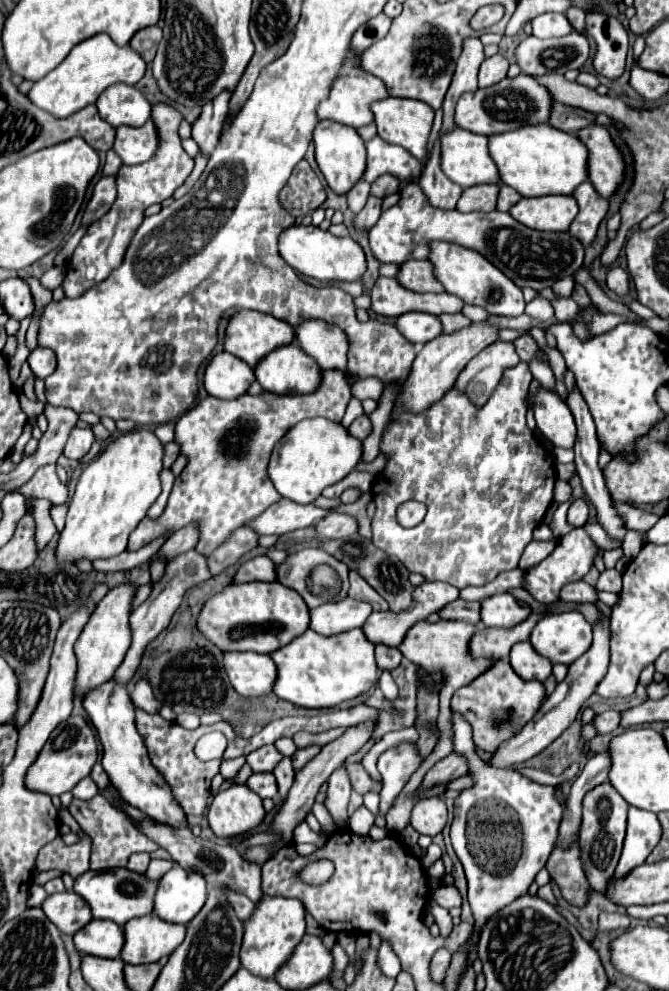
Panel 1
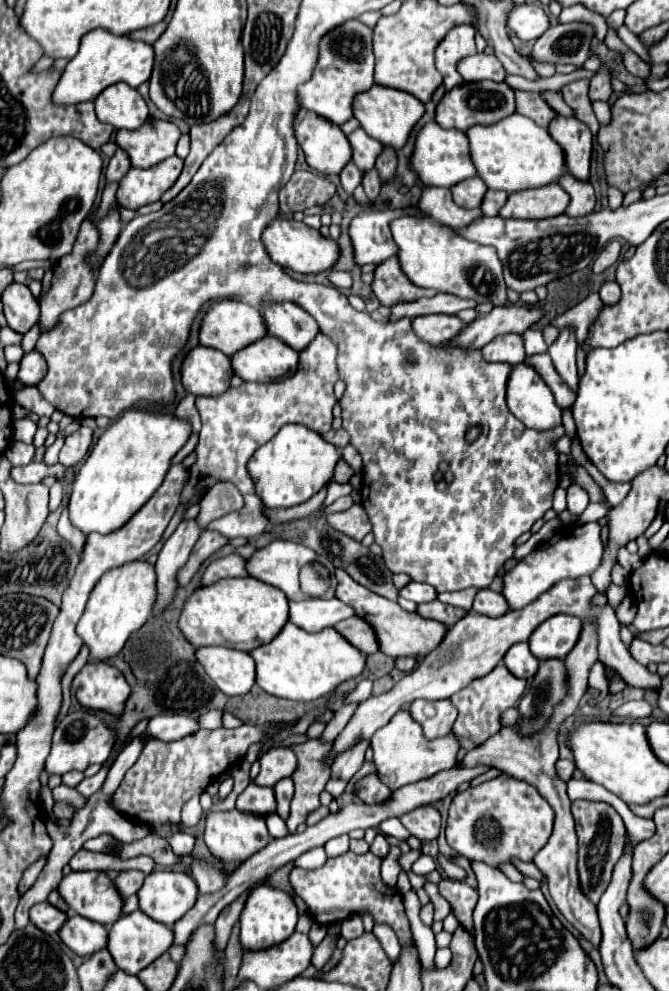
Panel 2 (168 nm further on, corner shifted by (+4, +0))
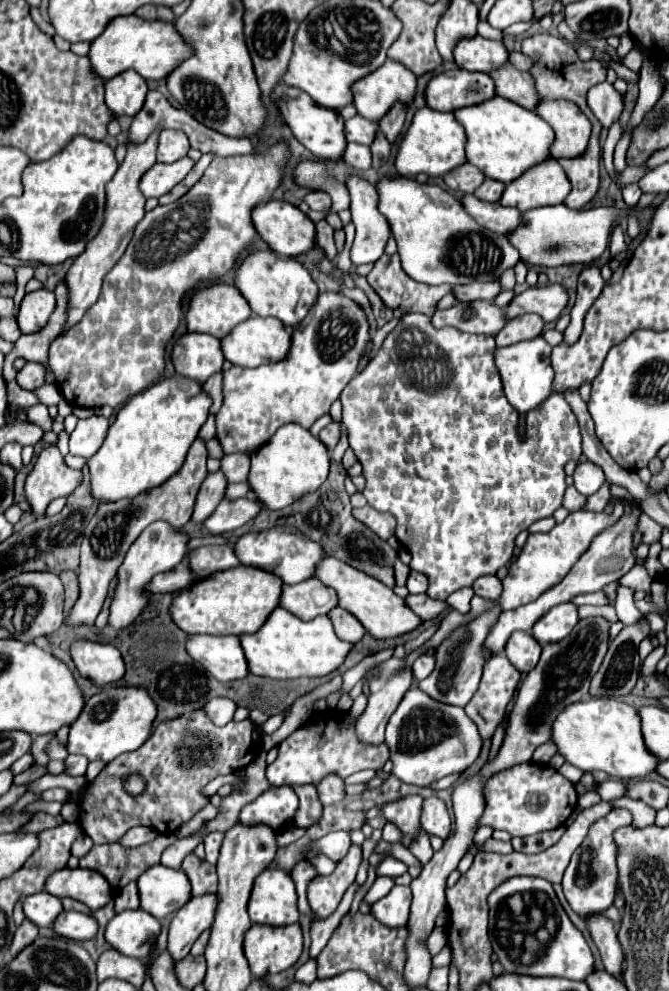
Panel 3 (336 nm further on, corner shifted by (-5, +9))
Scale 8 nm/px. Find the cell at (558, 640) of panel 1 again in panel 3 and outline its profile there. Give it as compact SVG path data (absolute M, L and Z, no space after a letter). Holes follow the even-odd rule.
M562 603L562 605L552 607L542 619L536 621L532 635L540 645L552 643L552 641L562 641L562 637L566 637L574 629L576 623L578 623L576 605Z

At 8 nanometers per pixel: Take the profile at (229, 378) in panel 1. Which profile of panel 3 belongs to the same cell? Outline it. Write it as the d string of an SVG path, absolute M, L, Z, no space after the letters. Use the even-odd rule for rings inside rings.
M184 333L176 339L170 359L176 373L204 383L210 375L222 371L222 351L220 339L202 333Z

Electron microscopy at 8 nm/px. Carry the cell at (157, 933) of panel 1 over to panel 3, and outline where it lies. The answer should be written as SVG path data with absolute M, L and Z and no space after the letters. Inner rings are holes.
M136 909L114 915L106 925L104 939L116 951L144 961L158 933L160 933L160 923L148 913L142 913L142 909Z

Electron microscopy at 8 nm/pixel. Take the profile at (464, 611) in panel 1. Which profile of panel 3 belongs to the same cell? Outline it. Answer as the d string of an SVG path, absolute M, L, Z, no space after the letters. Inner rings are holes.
M408 595L404 599L404 603L422 619L422 621L430 621L432 617L440 615L442 611L448 609L448 605L444 601L430 601L430 597L426 595Z

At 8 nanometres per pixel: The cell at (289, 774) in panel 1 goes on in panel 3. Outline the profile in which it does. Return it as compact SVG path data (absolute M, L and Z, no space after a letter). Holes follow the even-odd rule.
M296 785L294 791L300 797L300 807L298 807L294 825L308 829L316 825L322 817L322 803L318 801L318 791L312 785Z

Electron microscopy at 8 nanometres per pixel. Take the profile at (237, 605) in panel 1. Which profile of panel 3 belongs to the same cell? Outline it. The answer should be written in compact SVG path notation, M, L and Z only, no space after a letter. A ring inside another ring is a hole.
M230 567L226 571L212 573L206 579L196 581L188 589L174 595L170 603L172 621L188 635L210 633L210 635L242 635L254 633L262 627L268 613L278 607L278 593L282 581L258 567Z

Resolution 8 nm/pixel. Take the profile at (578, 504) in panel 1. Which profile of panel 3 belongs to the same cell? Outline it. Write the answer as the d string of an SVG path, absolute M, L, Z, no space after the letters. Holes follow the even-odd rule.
M584 461L584 463L576 465L574 487L578 489L578 493L588 497L588 495L596 493L602 483L604 483L604 471L598 465L594 465L592 461Z

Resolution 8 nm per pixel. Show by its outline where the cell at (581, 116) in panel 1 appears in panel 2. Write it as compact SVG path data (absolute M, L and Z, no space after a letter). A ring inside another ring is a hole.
M517 90L517 112L531 118L535 124L549 128L551 120L557 118L557 112L543 100L539 98L539 92L521 92Z

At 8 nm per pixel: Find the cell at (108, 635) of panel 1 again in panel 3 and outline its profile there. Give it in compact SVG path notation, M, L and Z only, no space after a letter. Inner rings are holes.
M156 521L150 527L144 529L144 533L134 541L134 545L128 549L126 559L122 563L122 569L118 569L118 589L116 589L116 597L110 605L110 617L108 617L108 625L116 627L116 629L124 629L126 625L130 625L130 621L134 621L134 617L138 617L138 609L142 609L142 605L148 603L146 599L146 591L144 585L158 573L172 569L174 565L178 565L184 555L188 553L188 535L180 529L172 529L166 521Z

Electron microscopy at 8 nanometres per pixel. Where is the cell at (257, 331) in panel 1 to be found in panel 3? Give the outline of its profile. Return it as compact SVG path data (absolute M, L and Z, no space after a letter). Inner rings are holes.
M218 283L192 293L186 311L186 327L188 331L208 333L222 339L234 325L248 317L252 317L252 313L238 289L234 289L234 285Z

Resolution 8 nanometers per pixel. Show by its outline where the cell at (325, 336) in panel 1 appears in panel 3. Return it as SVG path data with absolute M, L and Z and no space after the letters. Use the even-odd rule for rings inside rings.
M252 251L244 255L234 271L234 287L242 293L242 297L246 297L254 315L276 317L286 327L298 325L318 297L318 287L308 269L294 257L280 259L274 251Z

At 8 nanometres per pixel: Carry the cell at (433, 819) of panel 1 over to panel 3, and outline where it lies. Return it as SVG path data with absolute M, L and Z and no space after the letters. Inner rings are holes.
M430 797L422 805L422 829L428 835L436 835L440 839L446 839L450 835L450 815L442 799Z

